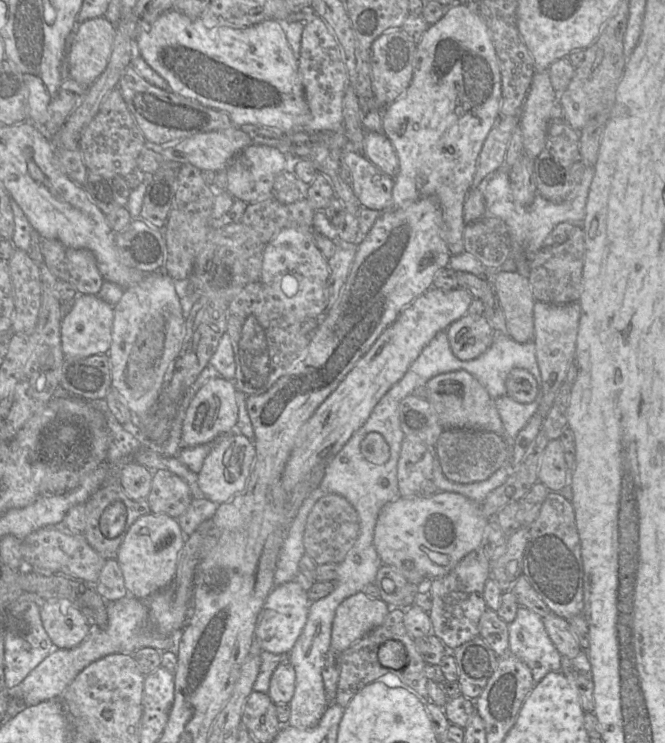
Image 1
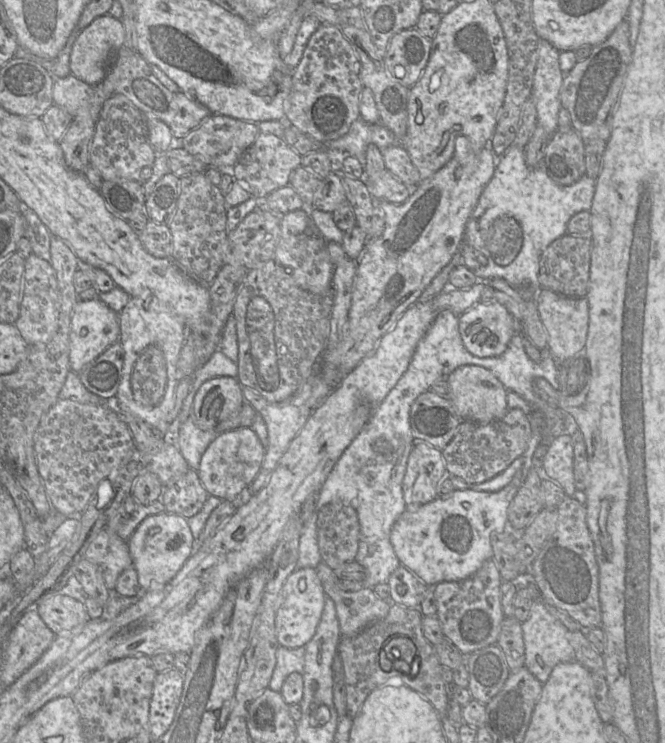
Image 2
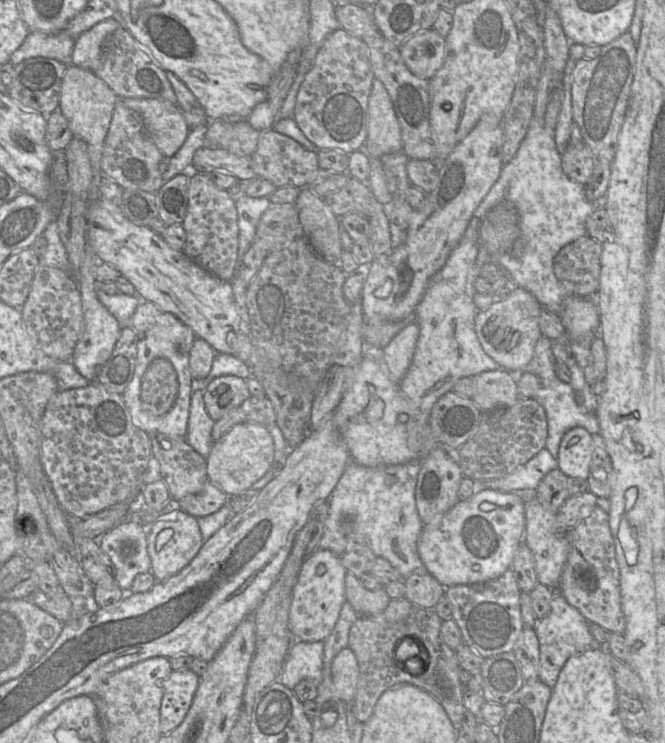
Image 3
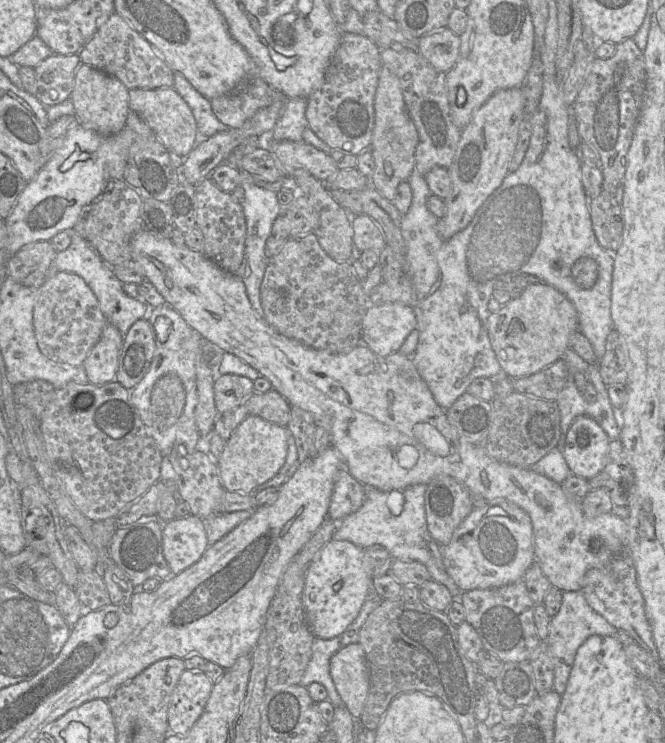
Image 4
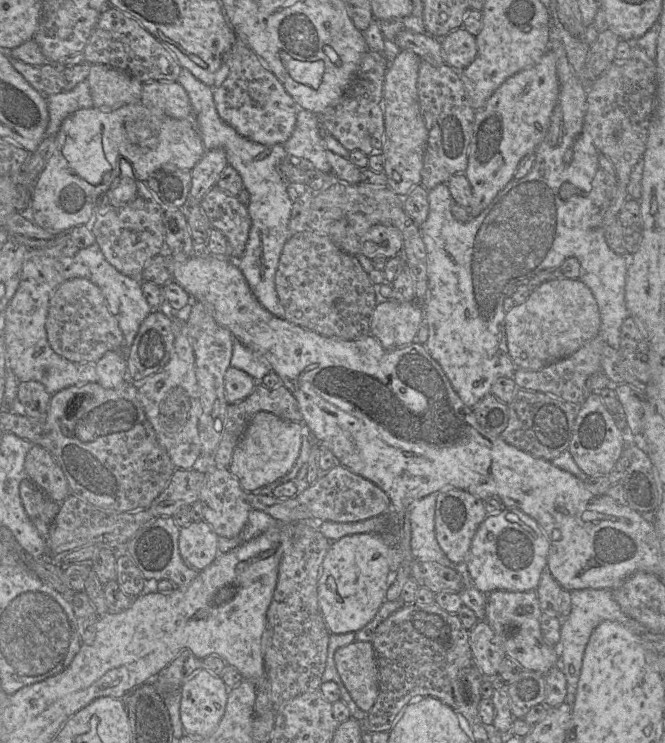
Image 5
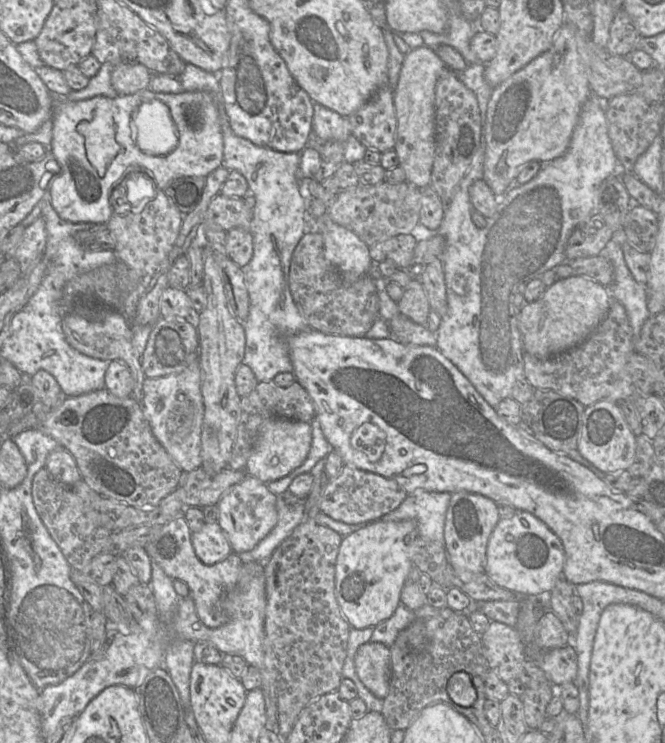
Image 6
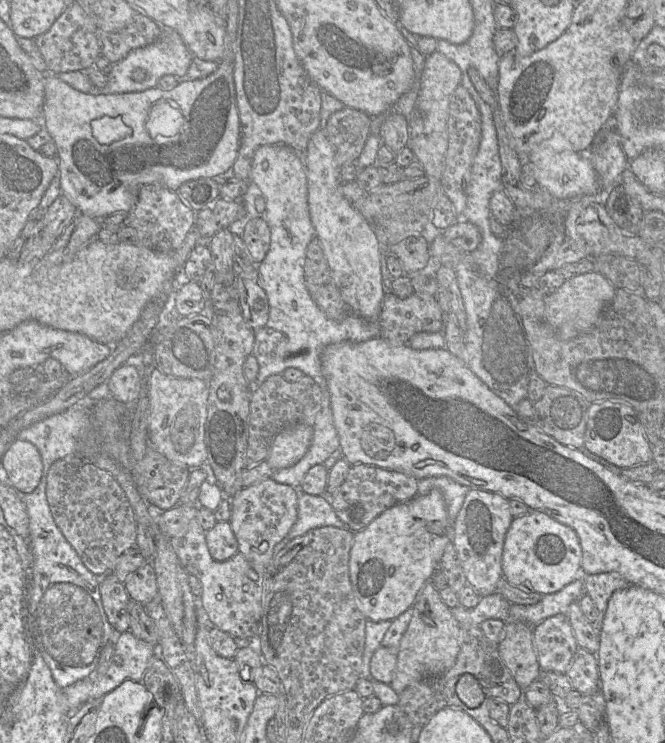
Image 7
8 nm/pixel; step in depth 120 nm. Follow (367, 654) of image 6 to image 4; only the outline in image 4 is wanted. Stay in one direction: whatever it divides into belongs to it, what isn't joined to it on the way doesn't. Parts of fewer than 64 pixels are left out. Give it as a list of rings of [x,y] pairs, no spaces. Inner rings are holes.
[[[348,644],[334,653],[329,670],[335,688],[345,707],[359,718],[369,692],[369,669],[361,644]]]

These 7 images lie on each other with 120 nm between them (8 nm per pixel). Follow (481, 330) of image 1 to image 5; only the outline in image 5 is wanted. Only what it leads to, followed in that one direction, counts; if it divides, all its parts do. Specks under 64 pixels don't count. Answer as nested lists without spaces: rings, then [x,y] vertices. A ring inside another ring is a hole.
[[[556,279],[532,290],[528,299],[506,312],[504,329],[509,355],[518,370],[538,371],[578,351],[599,335],[597,302],[579,279]]]

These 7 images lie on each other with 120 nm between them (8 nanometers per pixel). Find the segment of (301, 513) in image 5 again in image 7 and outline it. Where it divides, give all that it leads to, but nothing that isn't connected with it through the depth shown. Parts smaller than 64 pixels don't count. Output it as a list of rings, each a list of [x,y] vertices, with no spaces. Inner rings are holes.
[[[369,465],[351,466],[344,482],[331,494],[328,501],[337,517],[353,532],[367,527],[387,509],[416,497],[418,480],[391,470]]]

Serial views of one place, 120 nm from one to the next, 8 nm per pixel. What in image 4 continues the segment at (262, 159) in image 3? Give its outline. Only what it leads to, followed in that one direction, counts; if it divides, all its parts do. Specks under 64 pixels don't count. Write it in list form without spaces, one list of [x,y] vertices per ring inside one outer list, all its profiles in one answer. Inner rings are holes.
[[[304,141],[268,142],[262,149],[274,154],[289,176],[292,176],[293,169],[304,169],[318,180],[325,181],[339,170],[329,154]]]

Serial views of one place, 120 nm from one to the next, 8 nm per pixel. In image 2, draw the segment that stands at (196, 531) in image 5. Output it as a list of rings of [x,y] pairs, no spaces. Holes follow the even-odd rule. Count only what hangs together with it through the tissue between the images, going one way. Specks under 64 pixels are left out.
[[[163,512],[146,517],[127,541],[142,592],[158,589],[172,580],[196,549],[187,518]]]

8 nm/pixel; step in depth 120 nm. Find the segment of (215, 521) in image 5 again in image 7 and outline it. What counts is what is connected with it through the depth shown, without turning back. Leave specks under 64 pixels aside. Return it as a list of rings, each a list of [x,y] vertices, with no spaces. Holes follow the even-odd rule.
[[[268,478],[238,491],[229,499],[231,516],[229,523],[238,543],[238,553],[264,574],[272,560],[274,547],[289,532],[297,519],[296,490]]]

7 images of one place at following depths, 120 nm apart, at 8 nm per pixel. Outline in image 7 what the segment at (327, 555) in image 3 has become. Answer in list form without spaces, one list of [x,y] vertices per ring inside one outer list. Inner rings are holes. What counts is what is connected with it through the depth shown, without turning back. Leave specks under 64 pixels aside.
[[[437,489],[387,509],[363,530],[356,532],[350,550],[349,576],[357,606],[366,619],[372,622],[393,621],[412,608],[452,538],[453,523],[449,522],[443,494]]]

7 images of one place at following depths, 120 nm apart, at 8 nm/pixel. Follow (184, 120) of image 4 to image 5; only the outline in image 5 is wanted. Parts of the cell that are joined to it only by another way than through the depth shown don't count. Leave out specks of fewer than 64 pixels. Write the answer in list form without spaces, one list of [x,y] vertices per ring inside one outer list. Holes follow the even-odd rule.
[[[178,82],[143,83],[140,102],[175,119],[194,120],[195,117],[188,94]]]

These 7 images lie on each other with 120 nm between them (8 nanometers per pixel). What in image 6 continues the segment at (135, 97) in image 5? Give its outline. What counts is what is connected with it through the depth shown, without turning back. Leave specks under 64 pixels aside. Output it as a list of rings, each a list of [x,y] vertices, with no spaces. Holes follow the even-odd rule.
[[[119,63],[111,73],[111,85],[118,95],[131,95],[149,87],[152,73],[139,63]]]

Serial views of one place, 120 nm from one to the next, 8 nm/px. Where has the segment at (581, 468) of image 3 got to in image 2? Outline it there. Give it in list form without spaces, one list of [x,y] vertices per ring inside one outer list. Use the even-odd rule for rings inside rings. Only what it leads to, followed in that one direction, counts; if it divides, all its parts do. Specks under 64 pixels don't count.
[[[570,435],[556,437],[542,459],[545,475],[571,497],[576,491],[573,473],[574,450]]]

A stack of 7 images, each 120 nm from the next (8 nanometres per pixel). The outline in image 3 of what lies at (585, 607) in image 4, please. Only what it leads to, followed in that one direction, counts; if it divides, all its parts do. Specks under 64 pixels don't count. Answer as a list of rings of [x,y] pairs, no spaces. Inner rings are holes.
[[[558,587],[554,588],[548,613],[539,619],[533,628],[538,638],[540,650],[538,677],[551,689],[555,686],[559,673],[567,660],[595,645],[587,619],[566,601]]]

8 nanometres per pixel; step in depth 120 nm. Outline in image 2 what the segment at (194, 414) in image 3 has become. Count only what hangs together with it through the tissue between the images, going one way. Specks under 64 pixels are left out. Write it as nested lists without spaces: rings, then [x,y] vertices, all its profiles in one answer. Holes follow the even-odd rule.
[[[189,417],[180,427],[177,447],[186,460],[189,467],[198,470],[201,458],[208,448],[222,432],[213,430],[202,430],[195,423],[192,417]]]

